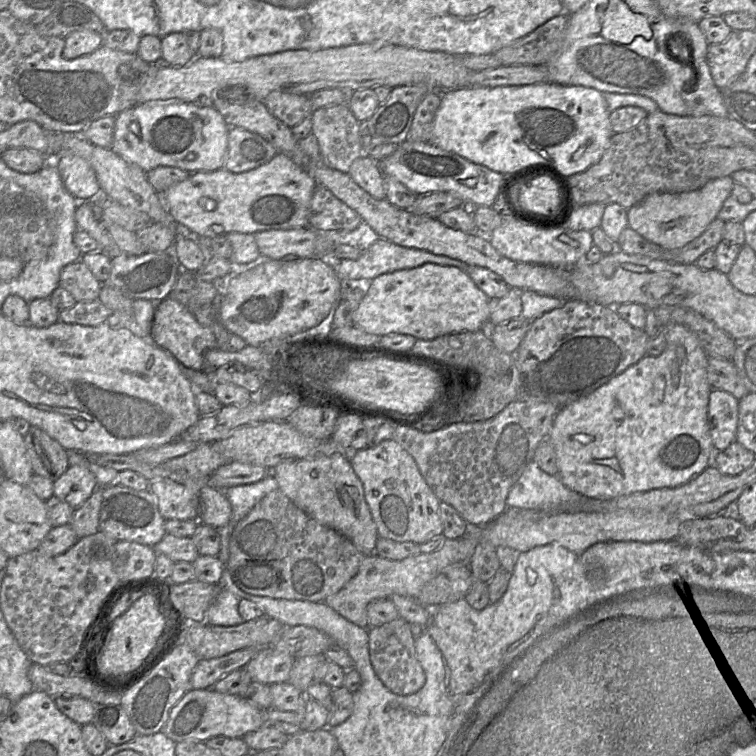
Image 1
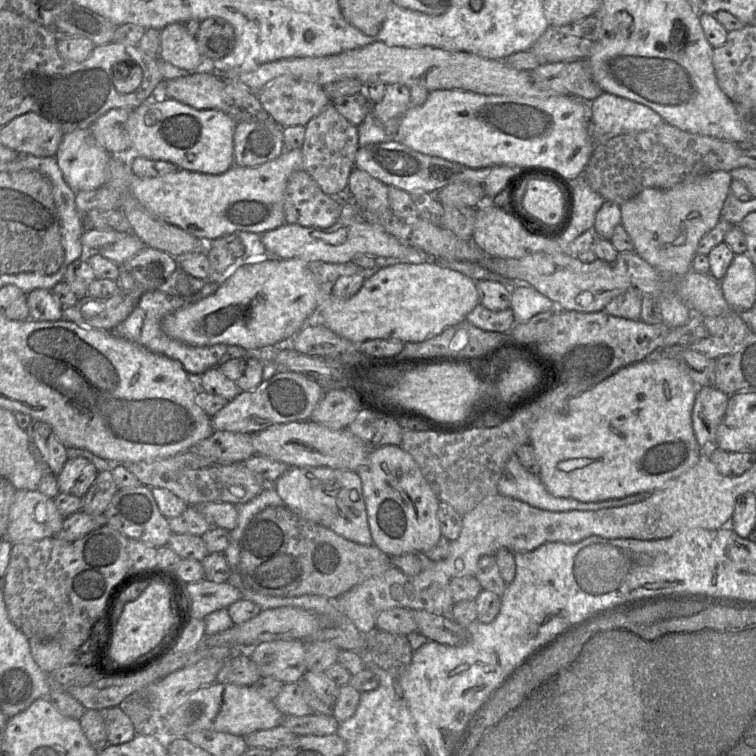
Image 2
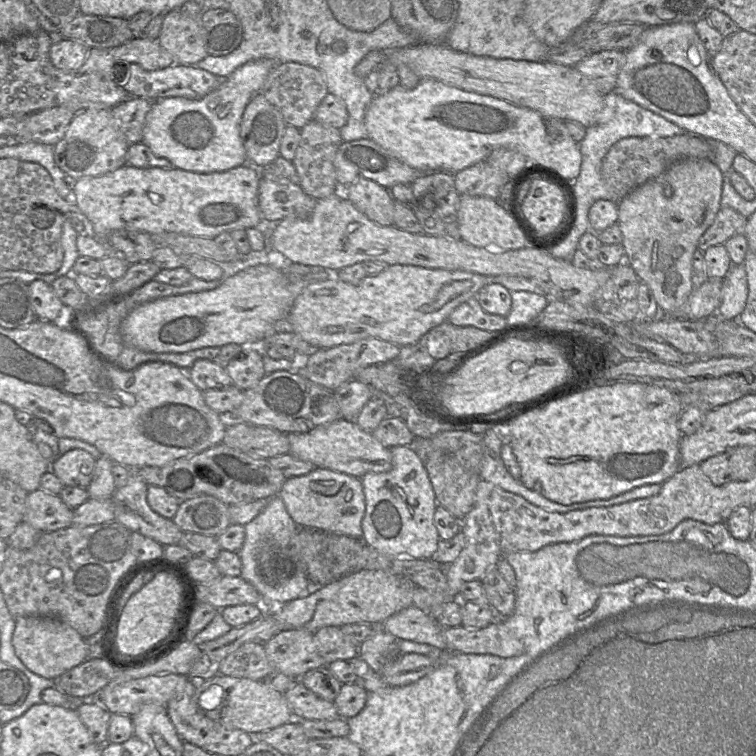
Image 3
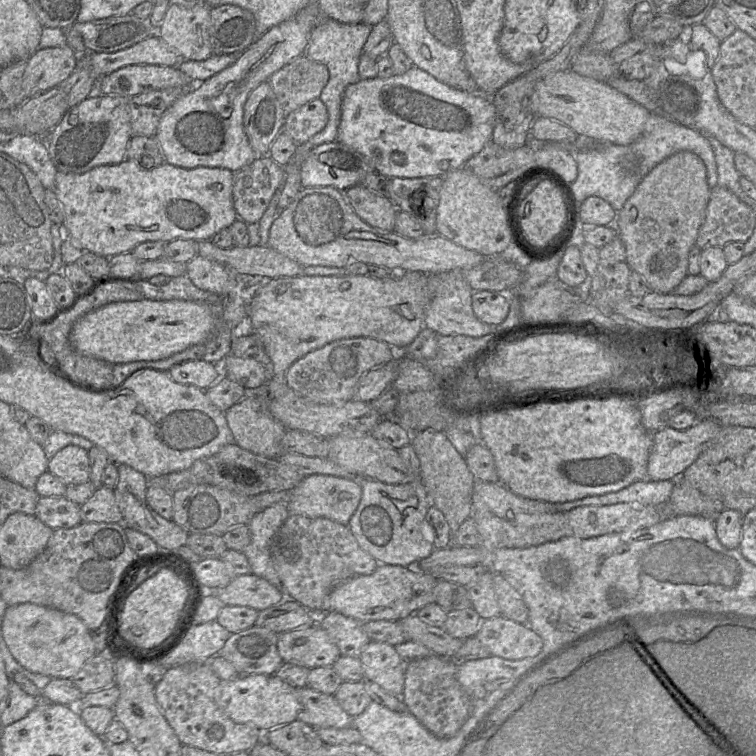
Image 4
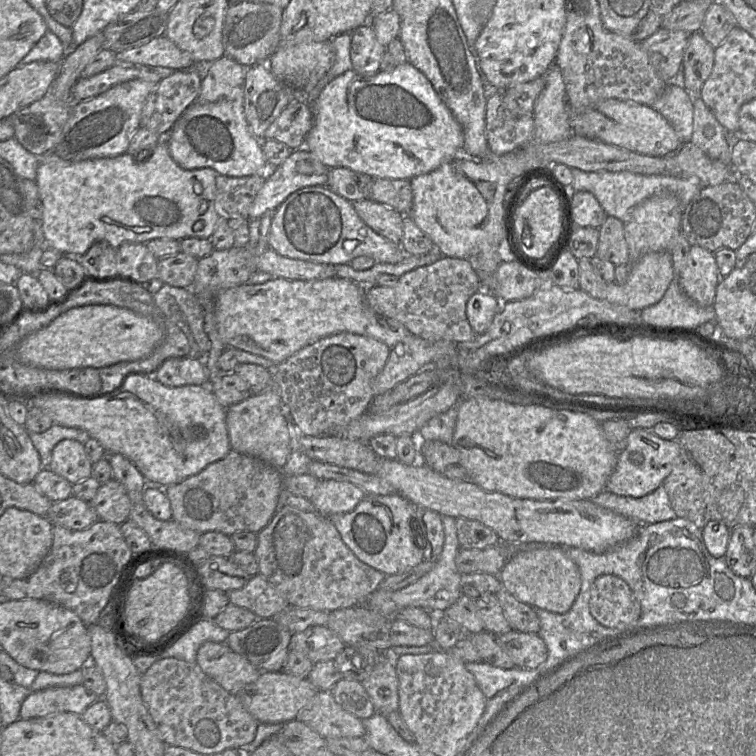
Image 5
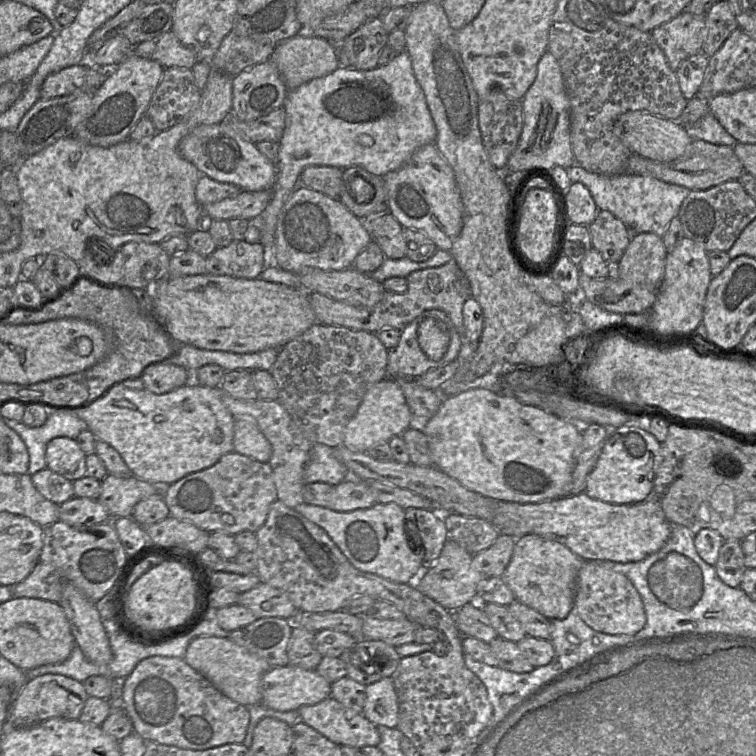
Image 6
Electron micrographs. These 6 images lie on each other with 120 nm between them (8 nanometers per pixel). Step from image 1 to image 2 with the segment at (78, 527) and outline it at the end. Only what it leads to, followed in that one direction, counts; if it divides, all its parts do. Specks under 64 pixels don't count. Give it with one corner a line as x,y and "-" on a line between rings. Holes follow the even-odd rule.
110,470
98,472
83,499
82,511
90,515
103,515
112,497
118,491

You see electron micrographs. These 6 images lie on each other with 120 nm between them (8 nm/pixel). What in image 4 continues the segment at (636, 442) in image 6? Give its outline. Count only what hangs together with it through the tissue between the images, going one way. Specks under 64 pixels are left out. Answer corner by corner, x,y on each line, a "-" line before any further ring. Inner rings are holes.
698,419
693,426
686,430
667,427
652,433
652,448
648,457
645,479
652,481
678,479
706,449
721,427
715,421

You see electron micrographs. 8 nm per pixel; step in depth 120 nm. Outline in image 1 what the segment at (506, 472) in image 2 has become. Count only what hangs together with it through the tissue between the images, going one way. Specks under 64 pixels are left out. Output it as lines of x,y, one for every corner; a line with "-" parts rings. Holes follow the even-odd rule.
531,461
510,489
506,506
531,510
573,509
582,497
585,496
567,488
558,476
545,473

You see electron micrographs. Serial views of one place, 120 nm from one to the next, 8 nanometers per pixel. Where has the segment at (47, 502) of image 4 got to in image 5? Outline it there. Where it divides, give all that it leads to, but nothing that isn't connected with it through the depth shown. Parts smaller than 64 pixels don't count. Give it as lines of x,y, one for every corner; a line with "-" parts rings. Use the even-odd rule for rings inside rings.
72,495
65,500
52,502
46,518
53,525
71,530
84,530
99,519
89,502

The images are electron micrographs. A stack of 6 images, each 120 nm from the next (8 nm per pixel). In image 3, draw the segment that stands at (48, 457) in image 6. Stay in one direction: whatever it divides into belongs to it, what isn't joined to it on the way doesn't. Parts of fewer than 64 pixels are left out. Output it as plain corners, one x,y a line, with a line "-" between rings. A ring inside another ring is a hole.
74,448
51,462
50,471
64,486
86,489
93,477
95,461
88,452

